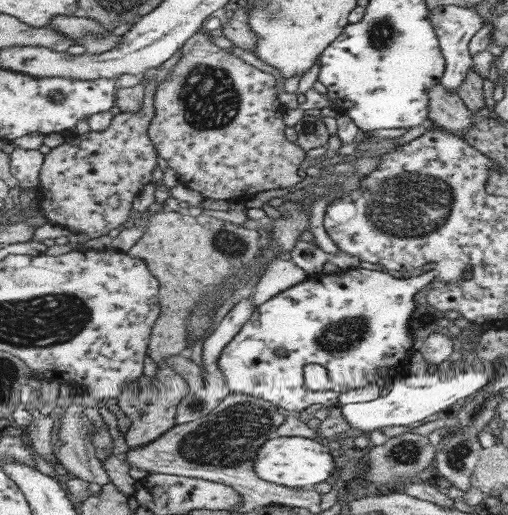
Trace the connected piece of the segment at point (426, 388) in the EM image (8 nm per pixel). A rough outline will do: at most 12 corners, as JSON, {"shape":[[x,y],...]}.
{"shape":[[415,349],[386,395],[341,406],[366,433],[407,426],[471,397],[486,368],[429,375]]}

